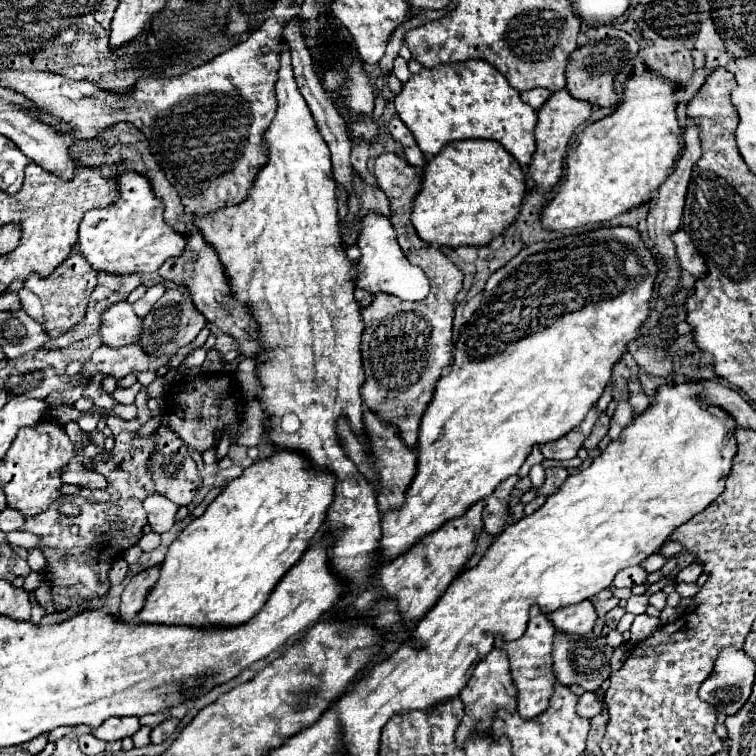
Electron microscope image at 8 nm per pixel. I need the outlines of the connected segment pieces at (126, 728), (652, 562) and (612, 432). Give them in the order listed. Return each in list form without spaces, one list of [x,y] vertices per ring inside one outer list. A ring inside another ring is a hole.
[[[112,716],[108,720],[104,720],[104,724],[100,724],[100,728],[94,728],[92,734],[100,740],[122,740],[126,736],[132,736],[140,730],[140,722],[136,716],[128,716],[128,718],[118,718]]]
[[[652,554],[652,556],[648,556],[640,566],[642,566],[646,572],[654,572],[654,570],[660,570],[660,568],[664,566],[664,562],[666,562],[664,556],[660,556],[660,554]]]
[[[620,402],[612,420],[610,420],[610,430],[608,430],[608,436],[612,440],[616,440],[620,436],[620,432],[632,422],[632,408],[628,402]]]

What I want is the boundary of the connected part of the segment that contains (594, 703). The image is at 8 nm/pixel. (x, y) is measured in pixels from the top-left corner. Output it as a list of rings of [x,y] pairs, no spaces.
[[[584,692],[584,694],[578,698],[576,710],[578,710],[578,716],[580,716],[580,718],[592,718],[592,716],[600,714],[602,702],[600,702],[600,698],[598,698],[596,692]]]

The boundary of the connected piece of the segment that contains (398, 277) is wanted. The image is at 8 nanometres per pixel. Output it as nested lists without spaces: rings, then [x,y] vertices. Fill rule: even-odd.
[[[368,212],[366,216],[362,216],[356,246],[360,248],[360,258],[354,264],[356,288],[362,288],[370,294],[386,292],[386,294],[398,296],[400,300],[414,300],[414,302],[422,300],[428,294],[430,286],[428,286],[426,274],[422,272],[422,268],[416,268],[414,264],[410,264],[402,254],[396,242],[396,232],[388,216],[382,216],[378,212]]]

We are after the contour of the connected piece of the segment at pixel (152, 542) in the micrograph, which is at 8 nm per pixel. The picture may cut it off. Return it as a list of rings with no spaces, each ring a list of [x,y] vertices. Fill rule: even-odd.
[[[148,532],[148,534],[144,534],[144,536],[138,540],[138,546],[140,546],[144,552],[154,550],[158,544],[160,544],[160,536],[158,536],[156,532]]]

